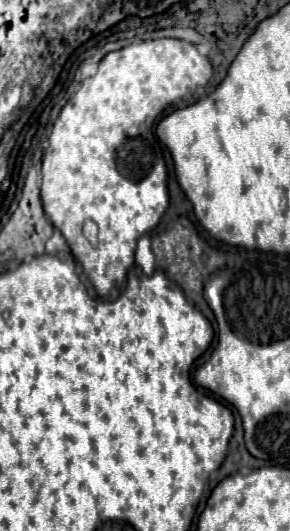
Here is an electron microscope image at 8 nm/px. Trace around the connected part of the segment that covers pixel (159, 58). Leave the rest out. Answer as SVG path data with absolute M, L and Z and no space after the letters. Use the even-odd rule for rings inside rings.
M156 38L156 40L140 40L140 42L134 42L134 44L128 44L120 50L112 50L108 52L100 64L98 64L98 70L94 76L86 78L82 84L80 84L80 90L74 94L74 98L70 100L72 108L62 108L58 120L54 122L54 128L52 128L52 134L48 138L48 148L44 150L44 158L42 158L42 184L40 184L40 198L42 198L42 206L44 206L44 212L46 216L52 220L52 224L64 234L74 258L80 262L84 274L88 276L88 280L92 282L94 290L98 292L98 296L106 298L110 296L114 290L118 290L120 286L124 286L126 282L126 272L128 268L134 264L134 250L136 250L136 242L142 234L150 232L160 216L166 212L168 208L168 188L166 188L166 164L164 164L164 158L162 158L162 150L160 146L156 146L156 138L154 138L154 122L156 118L160 116L160 112L164 108L168 108L170 104L174 104L176 100L192 94L196 90L196 86L206 86L208 80L212 78L212 66L210 66L210 60L206 56L202 56L194 44L186 42L186 40L178 40L178 38ZM84 220L92 220L98 224L98 246L92 248L90 242L86 242L82 238L82 224Z

